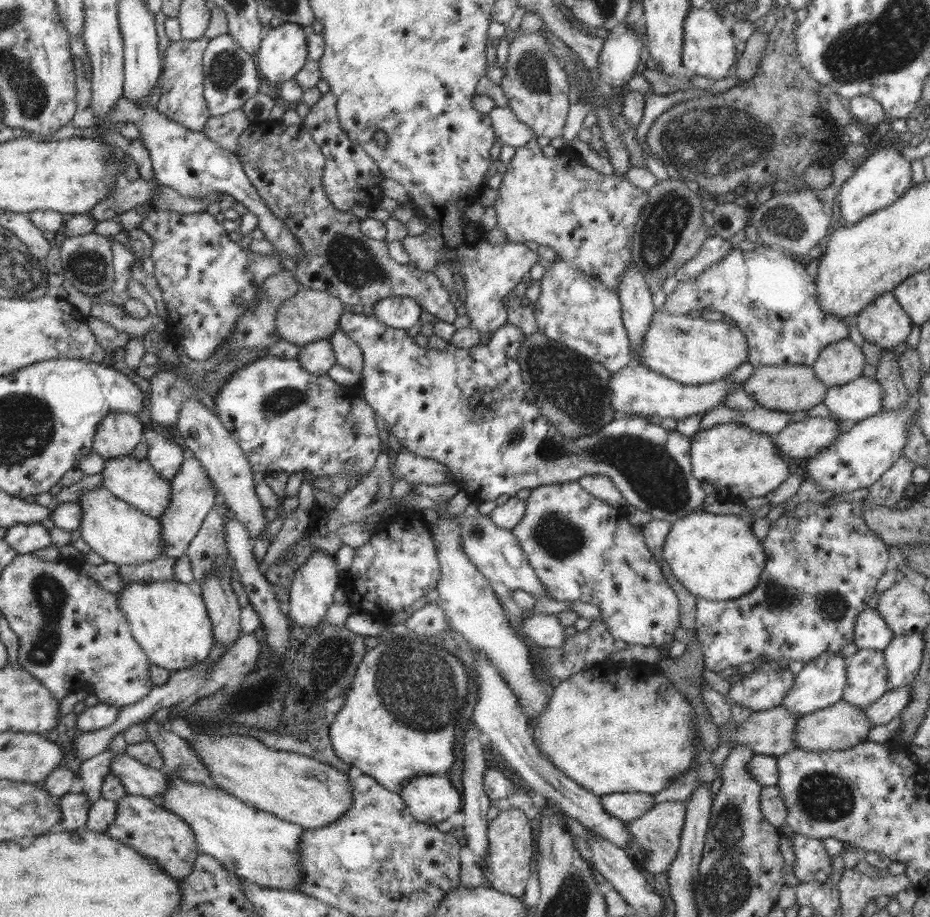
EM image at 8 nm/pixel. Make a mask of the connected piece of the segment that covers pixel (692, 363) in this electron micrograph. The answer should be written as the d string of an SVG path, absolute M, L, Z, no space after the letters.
M656 308L641 344L642 365L688 386L720 380L746 363L748 357L745 334L737 326L729 326L724 321L705 320L702 317L670 314L662 308Z

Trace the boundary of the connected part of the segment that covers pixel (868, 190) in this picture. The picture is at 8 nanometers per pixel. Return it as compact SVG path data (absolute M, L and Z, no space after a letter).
M892 147L880 148L863 162L863 166L842 184L837 193L837 210L844 214L845 224L856 224L869 214L890 206L913 186L911 162L906 160L899 150Z

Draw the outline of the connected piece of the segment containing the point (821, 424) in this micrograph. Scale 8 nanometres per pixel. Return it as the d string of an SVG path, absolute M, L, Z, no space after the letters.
M832 413L828 417L807 417L802 421L788 423L777 435L773 435L773 443L789 459L808 458L818 454L822 449L831 445L839 436L838 423L840 420Z

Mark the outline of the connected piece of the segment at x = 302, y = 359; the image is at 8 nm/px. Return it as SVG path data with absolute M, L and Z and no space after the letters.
M318 339L305 344L296 359L310 374L327 374L337 363L329 339Z

